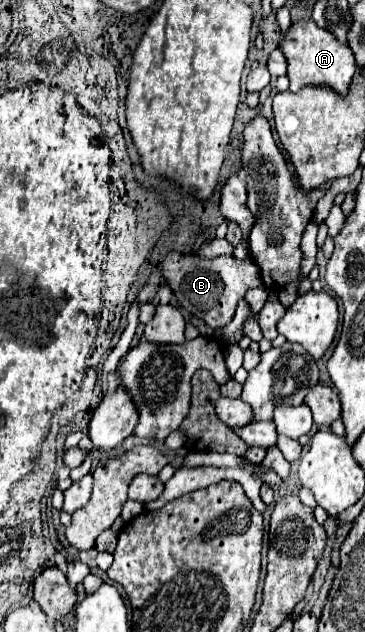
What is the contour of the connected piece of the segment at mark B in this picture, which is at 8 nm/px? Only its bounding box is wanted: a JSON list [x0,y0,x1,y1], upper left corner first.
[163,252,261,328]

